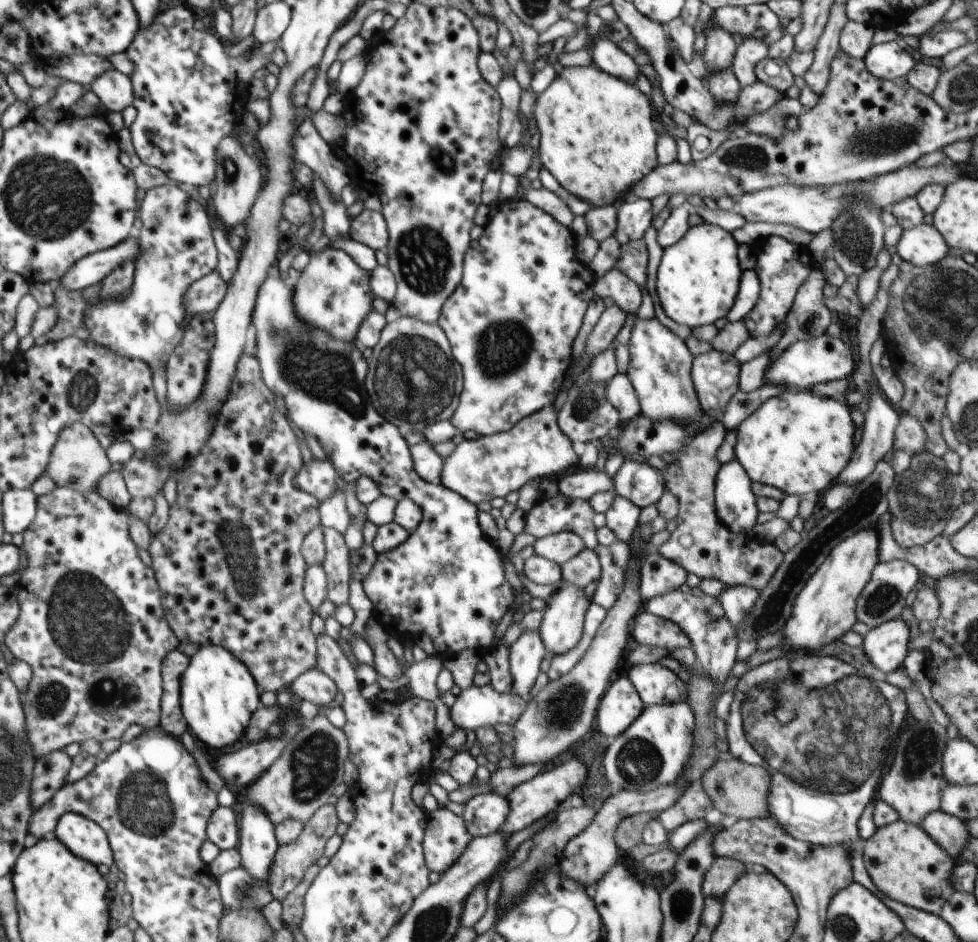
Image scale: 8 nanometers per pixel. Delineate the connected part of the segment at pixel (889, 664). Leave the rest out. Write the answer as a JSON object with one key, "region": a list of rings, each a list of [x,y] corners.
{"region":[[[902,620],[884,622],[863,637],[864,653],[884,674],[897,672],[909,652],[910,632]]]}

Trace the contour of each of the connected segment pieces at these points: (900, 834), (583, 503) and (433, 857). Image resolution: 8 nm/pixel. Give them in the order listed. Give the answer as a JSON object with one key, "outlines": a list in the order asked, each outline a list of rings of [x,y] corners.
{"outlines":[[[[899,819],[876,828],[872,837],[865,841],[863,856],[866,871],[876,888],[905,906],[939,916],[944,902],[948,902],[955,892],[948,882],[956,866],[955,861],[916,824]]],[[[559,493],[548,500],[541,498],[528,510],[524,533],[538,539],[565,531],[574,532],[584,540],[585,548],[596,550],[599,543],[594,516],[595,511],[588,500],[570,500]]],[[[440,806],[437,810],[428,814],[426,822],[422,844],[425,864],[429,871],[442,875],[462,856],[462,852],[466,850],[466,846],[470,844],[473,837],[466,830],[462,816],[456,816],[454,812],[450,812],[445,807]]]]}

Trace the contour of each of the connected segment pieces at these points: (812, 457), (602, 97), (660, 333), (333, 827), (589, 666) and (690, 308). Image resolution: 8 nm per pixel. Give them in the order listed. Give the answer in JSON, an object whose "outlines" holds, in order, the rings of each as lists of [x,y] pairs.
{"outlines":[[[[787,390],[766,400],[737,427],[735,460],[752,483],[778,488],[786,495],[818,497],[850,462],[855,430],[845,403],[809,390]]],[[[592,66],[564,67],[550,86],[538,94],[534,120],[540,133],[538,153],[544,167],[560,183],[561,190],[586,200],[592,207],[617,205],[626,198],[632,184],[659,166],[653,124],[653,103],[636,88],[616,76]]],[[[637,318],[628,344],[630,363],[624,374],[638,396],[641,414],[650,418],[652,422],[692,421],[703,414],[690,372],[694,357],[689,352],[685,340],[668,330],[656,318],[652,320]]],[[[334,804],[322,806],[312,814],[312,818],[305,824],[304,830],[297,840],[277,847],[267,881],[270,893],[275,900],[281,902],[302,882],[304,874],[310,869],[310,866],[323,856],[326,842],[337,833],[339,824],[336,806]]],[[[630,554],[626,566],[624,588],[620,590],[616,603],[608,609],[606,618],[592,640],[586,654],[576,666],[558,680],[549,681],[536,696],[531,696],[526,710],[514,726],[514,746],[512,761],[516,767],[526,764],[543,764],[558,758],[566,752],[574,742],[588,738],[592,731],[592,723],[596,718],[600,700],[610,686],[610,676],[617,671],[617,664],[626,647],[628,634],[632,630],[633,619],[642,609],[640,595],[641,561]]],[[[704,223],[689,228],[676,244],[664,248],[656,292],[666,316],[690,329],[709,326],[727,317],[736,300],[743,272],[738,262],[738,247],[732,233]]]]}

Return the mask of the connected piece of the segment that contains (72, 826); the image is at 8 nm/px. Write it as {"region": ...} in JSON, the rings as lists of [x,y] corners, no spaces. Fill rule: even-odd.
{"region":[[[68,812],[60,818],[54,834],[56,839],[62,840],[80,858],[95,863],[96,866],[98,864],[105,864],[108,867],[115,865],[114,851],[107,832],[91,819]]]}

